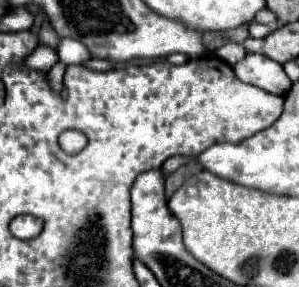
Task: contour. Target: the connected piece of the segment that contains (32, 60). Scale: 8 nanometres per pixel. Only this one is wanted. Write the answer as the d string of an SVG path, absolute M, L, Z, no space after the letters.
M37 46L25 60L23 66L29 70L37 70L37 72L49 72L51 66L57 62L57 52L53 48L47 46Z

